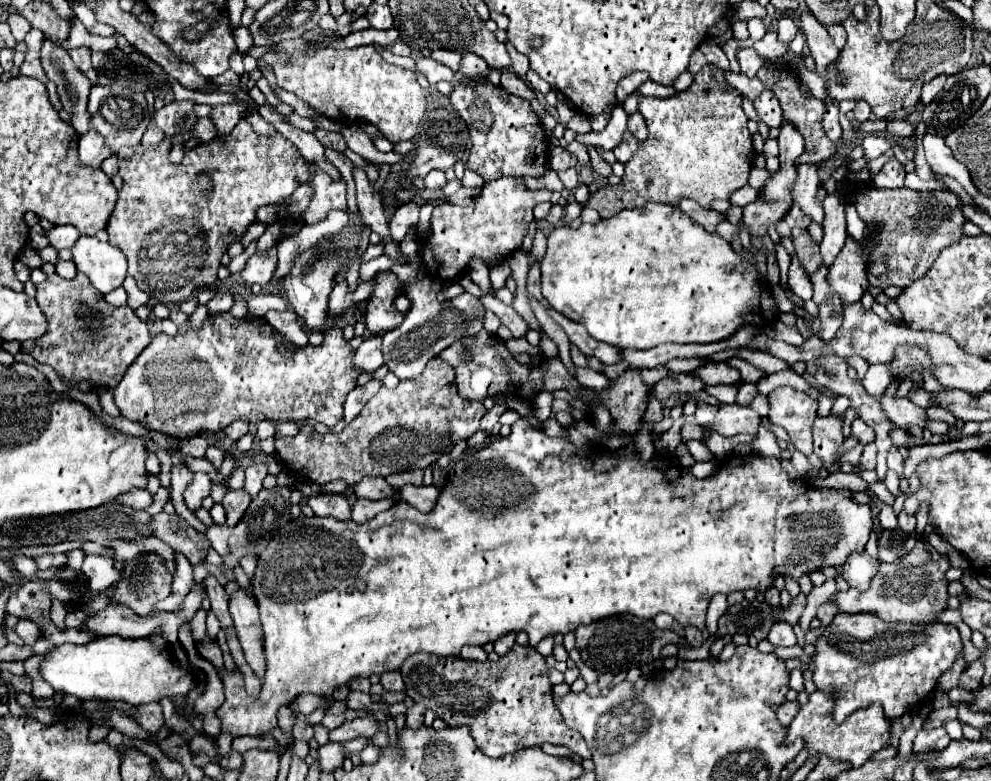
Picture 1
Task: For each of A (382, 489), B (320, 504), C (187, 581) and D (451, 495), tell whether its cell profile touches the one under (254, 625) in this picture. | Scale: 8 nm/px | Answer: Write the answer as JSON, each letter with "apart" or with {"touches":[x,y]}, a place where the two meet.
{"A":"apart","B":"apart","C":"apart","D":{"touches":[262,635]}}

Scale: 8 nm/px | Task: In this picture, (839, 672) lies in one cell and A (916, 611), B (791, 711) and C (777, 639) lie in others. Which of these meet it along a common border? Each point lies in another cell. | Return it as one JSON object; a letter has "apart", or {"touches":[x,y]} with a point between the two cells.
{"A":{"touches":[884,620]},"B":"apart","C":"apart"}

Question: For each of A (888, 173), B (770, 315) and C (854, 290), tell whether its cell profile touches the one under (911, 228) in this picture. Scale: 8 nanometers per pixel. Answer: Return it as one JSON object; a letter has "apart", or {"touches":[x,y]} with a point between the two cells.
{"A":{"touches":[885,188]},"B":"apart","C":{"touches":[867,264]}}

